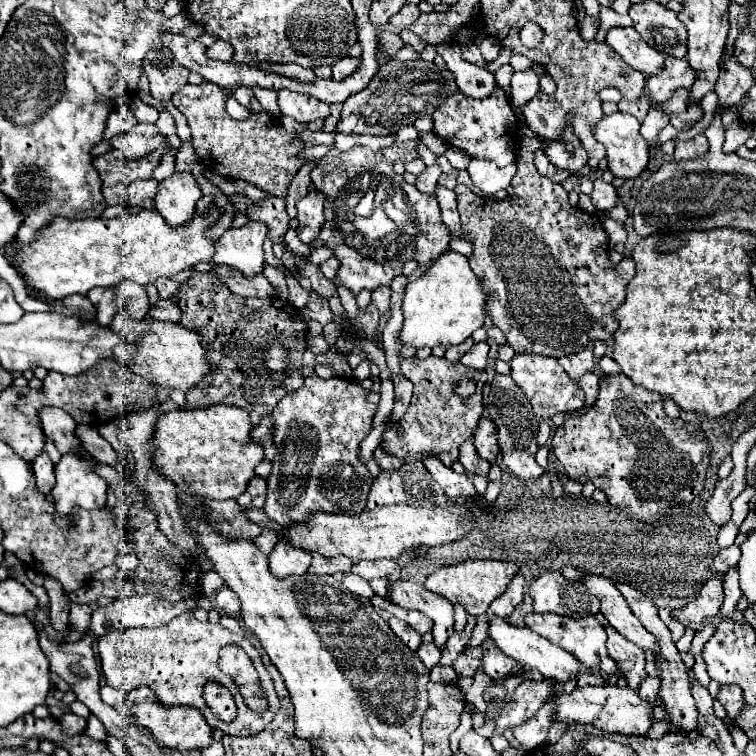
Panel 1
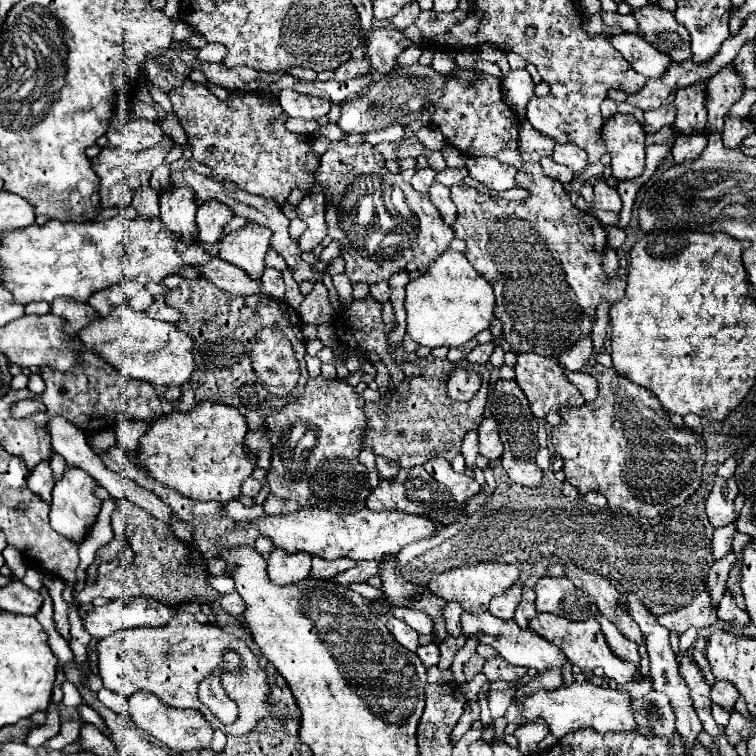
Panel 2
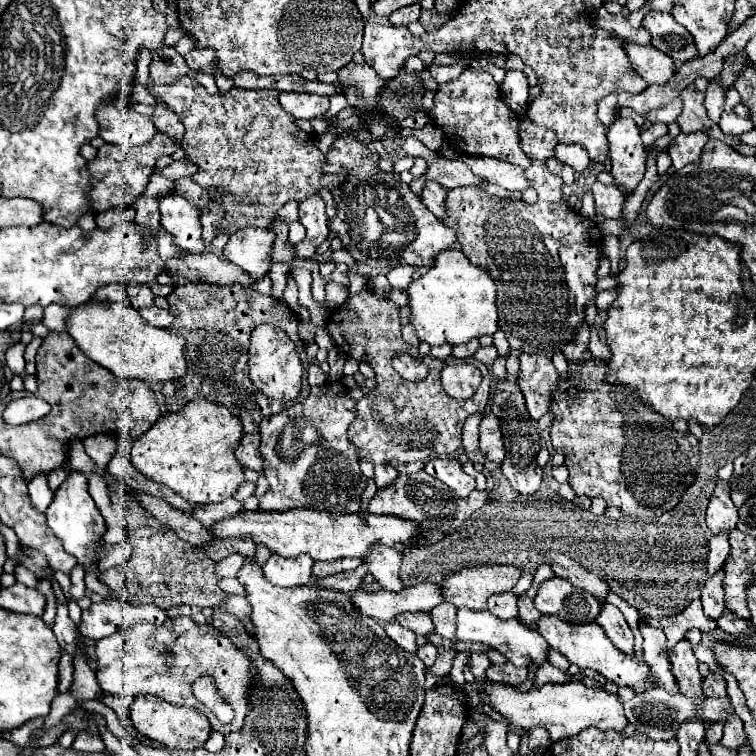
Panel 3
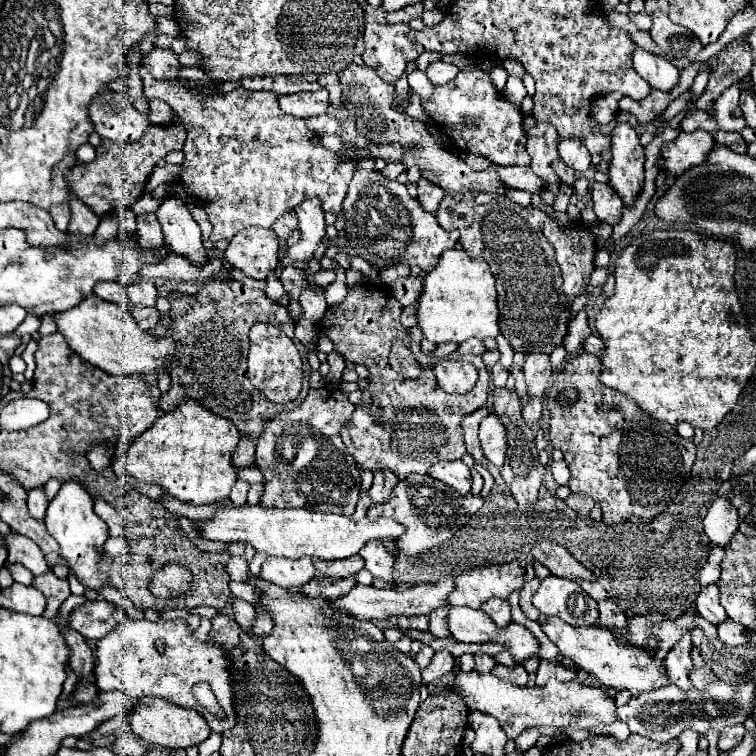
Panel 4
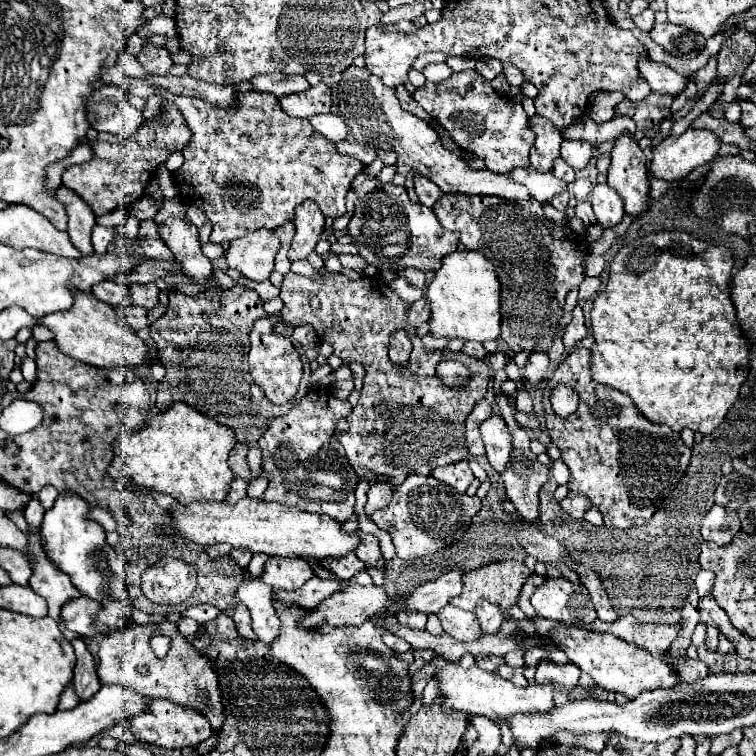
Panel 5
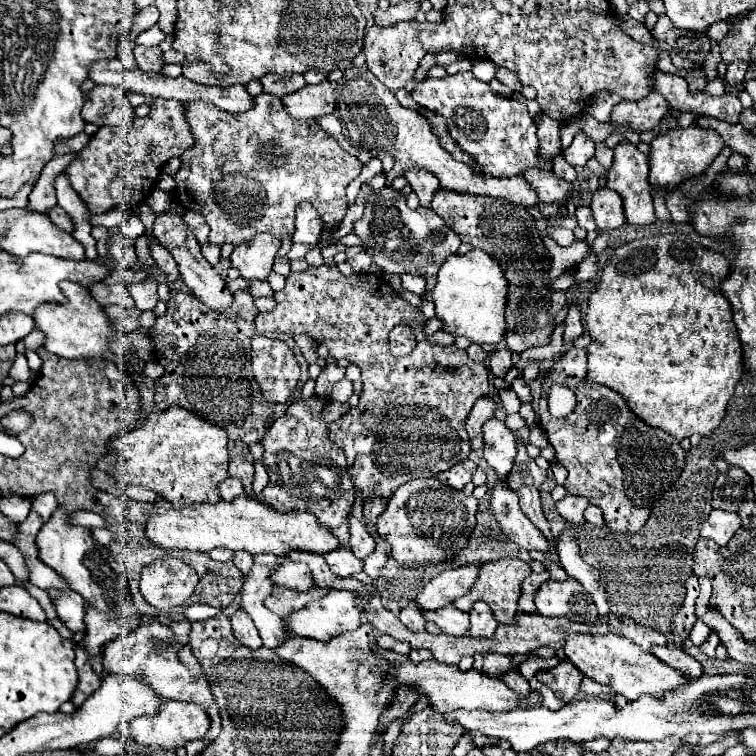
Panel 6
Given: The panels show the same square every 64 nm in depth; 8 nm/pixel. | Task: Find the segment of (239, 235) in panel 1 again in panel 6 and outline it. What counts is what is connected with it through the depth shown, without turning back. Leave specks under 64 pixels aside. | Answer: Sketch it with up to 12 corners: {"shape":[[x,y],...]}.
{"shape":[[260,234],[230,256],[246,280],[266,280],[280,240]]}

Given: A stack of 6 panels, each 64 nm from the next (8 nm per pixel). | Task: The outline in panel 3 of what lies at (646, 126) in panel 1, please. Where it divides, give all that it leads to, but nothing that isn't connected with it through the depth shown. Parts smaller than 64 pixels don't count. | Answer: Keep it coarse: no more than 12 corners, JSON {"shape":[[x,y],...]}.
{"shape":[[682,98],[668,106],[650,112],[648,122],[670,124],[682,112]]}

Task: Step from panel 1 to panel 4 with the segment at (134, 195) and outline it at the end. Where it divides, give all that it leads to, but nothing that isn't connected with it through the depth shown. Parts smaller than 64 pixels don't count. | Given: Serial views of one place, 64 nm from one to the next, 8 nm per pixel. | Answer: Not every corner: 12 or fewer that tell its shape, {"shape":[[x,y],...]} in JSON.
{"shape":[[142,214],[138,244],[144,250],[164,246],[156,214]]}

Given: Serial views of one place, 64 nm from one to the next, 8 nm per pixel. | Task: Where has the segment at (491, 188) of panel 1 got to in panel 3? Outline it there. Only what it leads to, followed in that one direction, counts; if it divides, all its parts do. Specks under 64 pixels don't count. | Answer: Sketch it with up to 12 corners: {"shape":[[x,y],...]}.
{"shape":[[464,156],[470,170],[506,190],[532,184],[514,164]]}

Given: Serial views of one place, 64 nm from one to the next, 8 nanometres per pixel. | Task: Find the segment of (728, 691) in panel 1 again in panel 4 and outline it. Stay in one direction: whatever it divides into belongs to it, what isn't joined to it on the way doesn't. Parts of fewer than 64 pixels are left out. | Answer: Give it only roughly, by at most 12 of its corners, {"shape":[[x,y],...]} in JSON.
{"shape":[[708,666],[692,668],[690,680],[696,688],[704,690],[704,684],[714,680]]}

